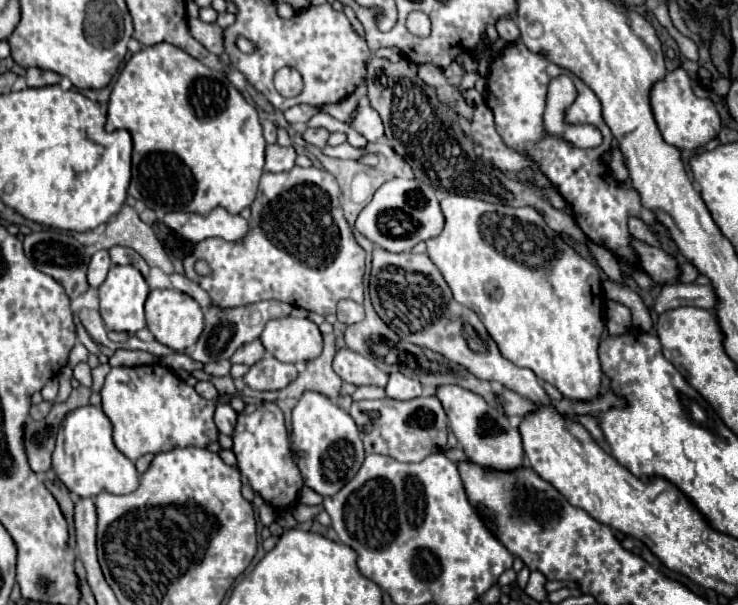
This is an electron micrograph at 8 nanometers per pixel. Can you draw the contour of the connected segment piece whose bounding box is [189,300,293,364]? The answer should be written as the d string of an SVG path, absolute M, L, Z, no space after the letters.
M263 300L263 302L255 302L249 306L241 306L241 308L217 308L211 306L205 312L205 328L195 344L195 350L189 352L189 356L197 362L209 364L209 362L217 362L217 360L227 360L233 356L233 352L247 342L253 342L255 338L261 336L265 324L273 318L283 318L289 316L293 310L291 304L279 302L279 300Z

